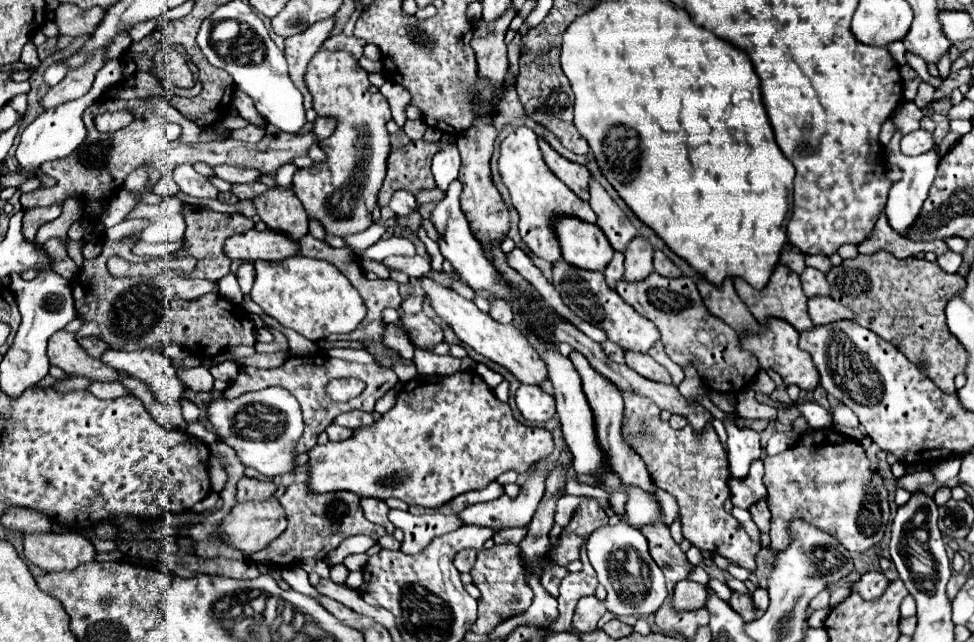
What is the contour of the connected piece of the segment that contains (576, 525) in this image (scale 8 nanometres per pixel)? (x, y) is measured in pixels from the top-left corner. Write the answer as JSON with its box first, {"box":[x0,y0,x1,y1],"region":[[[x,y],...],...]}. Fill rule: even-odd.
{"box":[553,498,607,566],"region":[[[589,498],[585,504],[581,504],[581,508],[573,514],[569,526],[561,532],[553,560],[563,566],[567,566],[573,560],[579,560],[583,542],[589,538],[591,532],[605,526],[607,522],[607,514],[597,506],[595,498]]]}

